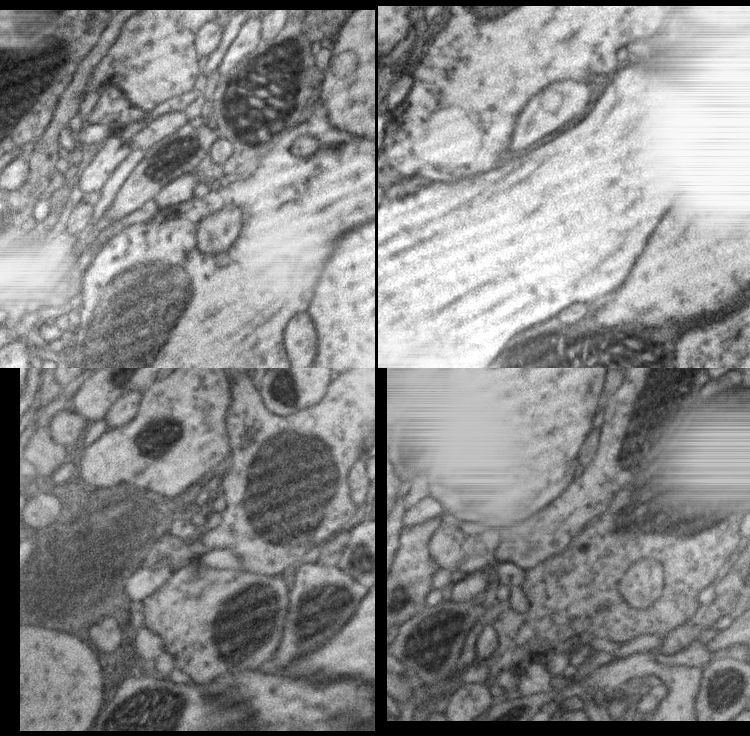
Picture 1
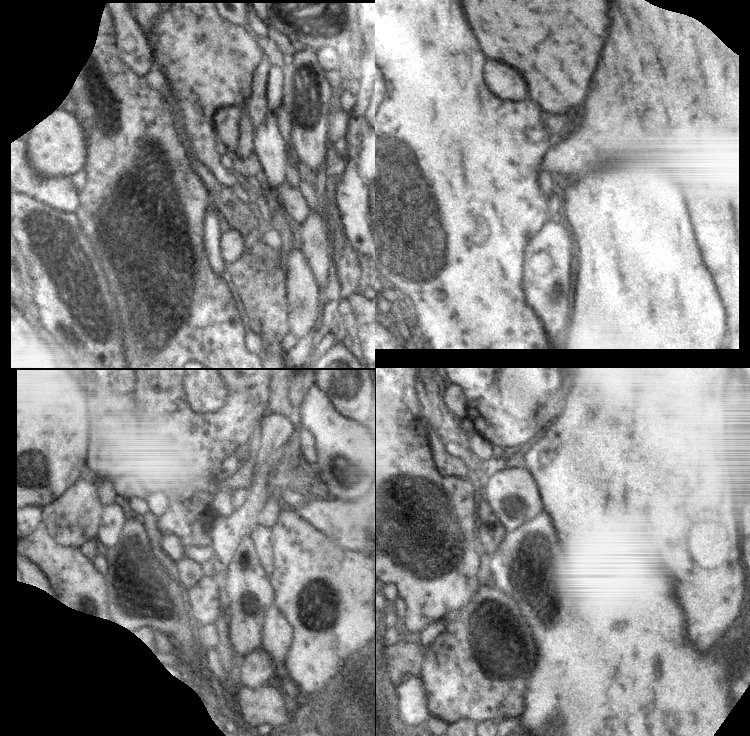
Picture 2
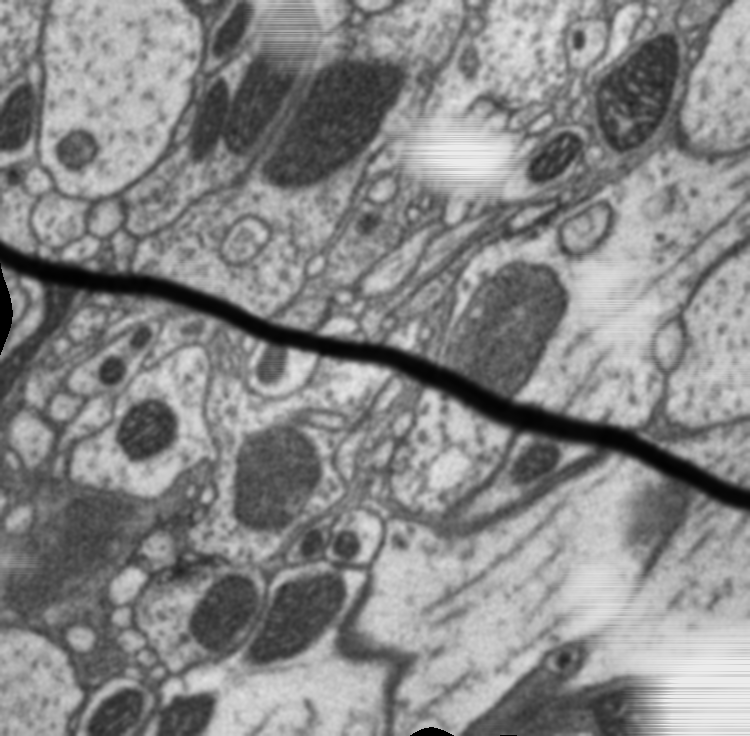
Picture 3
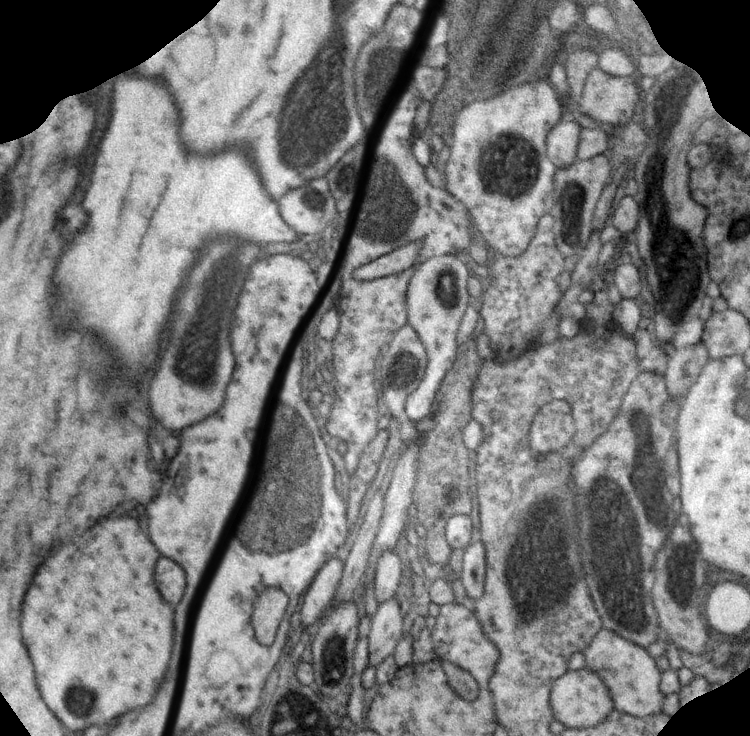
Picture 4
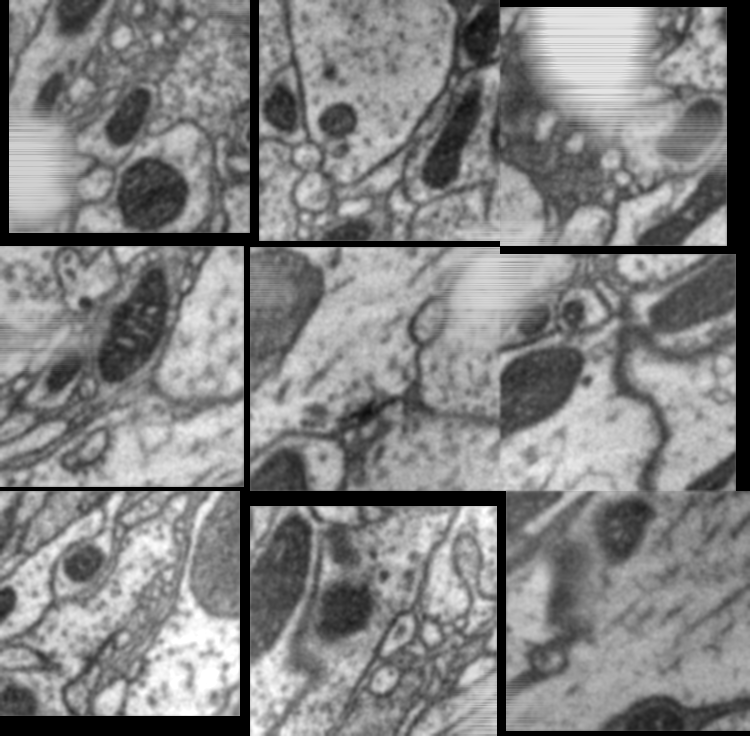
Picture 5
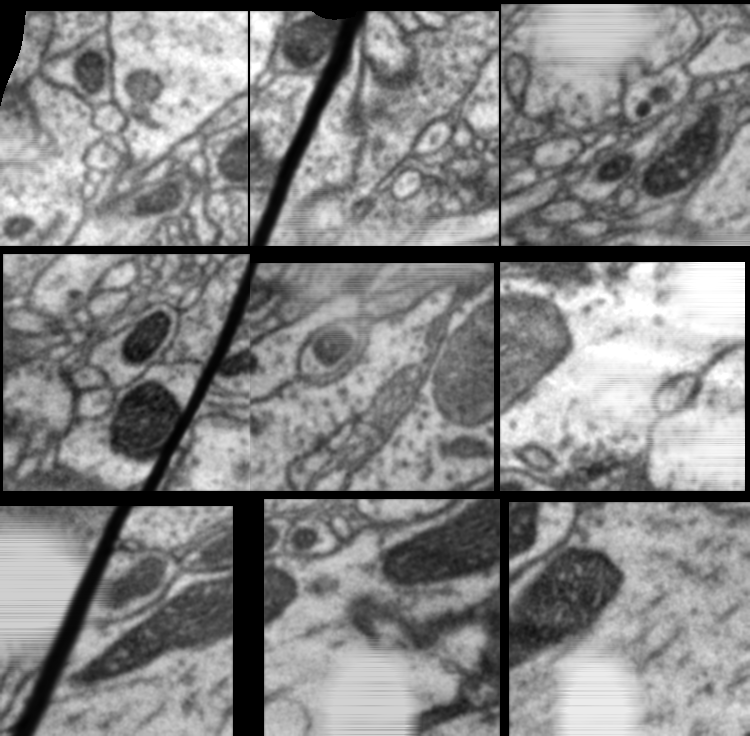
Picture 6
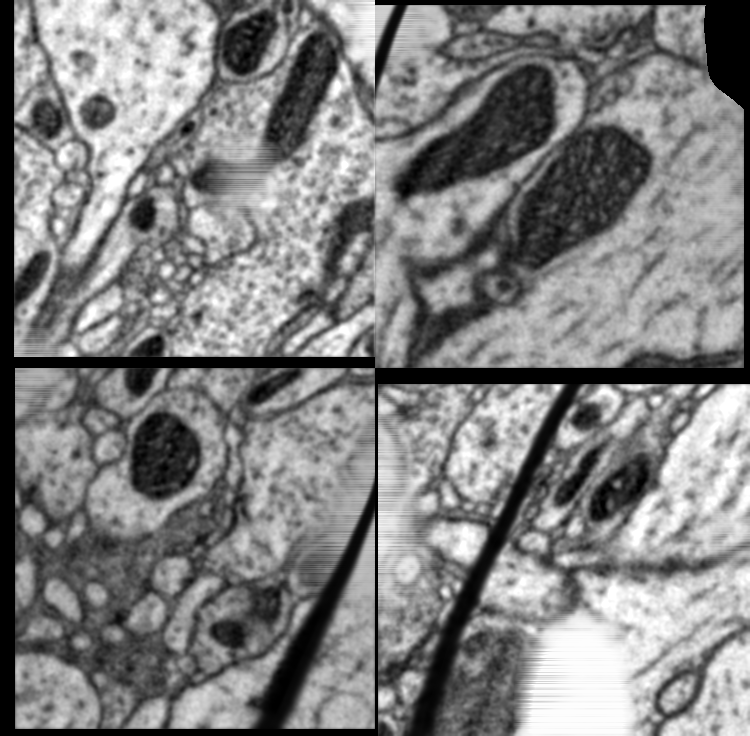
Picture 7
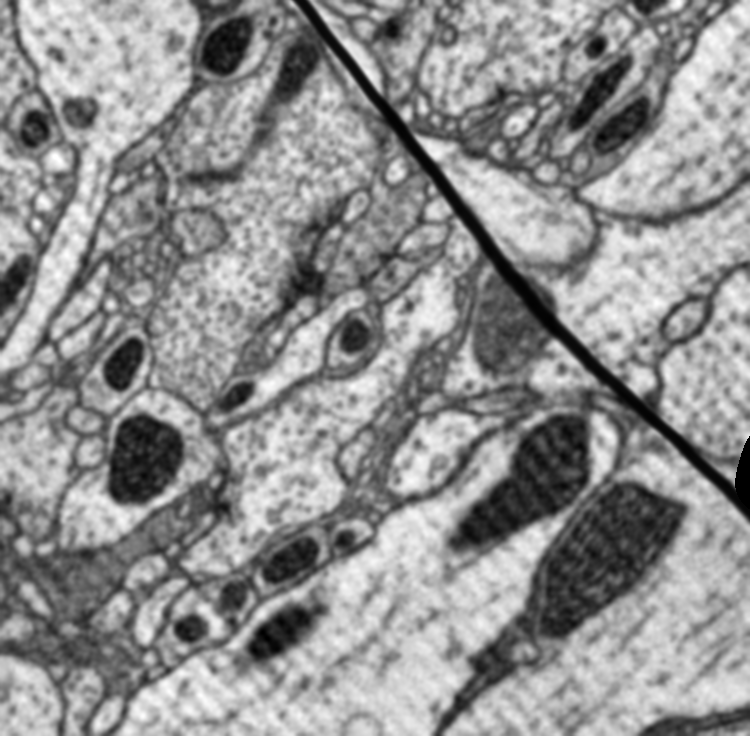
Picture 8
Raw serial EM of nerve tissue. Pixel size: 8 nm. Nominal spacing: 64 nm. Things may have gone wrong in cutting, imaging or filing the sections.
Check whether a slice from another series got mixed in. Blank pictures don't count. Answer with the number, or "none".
none

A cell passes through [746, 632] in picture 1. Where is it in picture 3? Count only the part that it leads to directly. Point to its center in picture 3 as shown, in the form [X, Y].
[389, 275]

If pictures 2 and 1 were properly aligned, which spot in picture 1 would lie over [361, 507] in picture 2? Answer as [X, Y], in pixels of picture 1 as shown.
[264, 417]

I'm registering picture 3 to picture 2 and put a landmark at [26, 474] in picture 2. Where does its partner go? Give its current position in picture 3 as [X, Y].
[71, 151]

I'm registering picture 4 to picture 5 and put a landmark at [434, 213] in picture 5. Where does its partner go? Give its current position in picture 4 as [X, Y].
[617, 379]

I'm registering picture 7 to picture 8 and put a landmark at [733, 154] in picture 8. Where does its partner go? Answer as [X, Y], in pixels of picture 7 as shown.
[729, 527]

